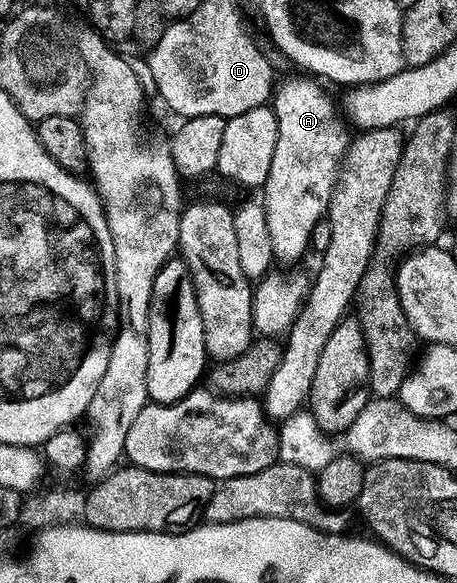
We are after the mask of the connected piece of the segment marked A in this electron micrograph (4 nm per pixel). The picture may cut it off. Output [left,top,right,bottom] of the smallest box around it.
[260,77,352,263]

